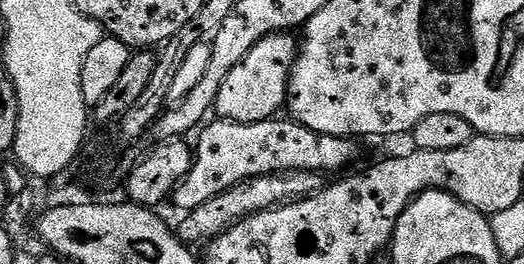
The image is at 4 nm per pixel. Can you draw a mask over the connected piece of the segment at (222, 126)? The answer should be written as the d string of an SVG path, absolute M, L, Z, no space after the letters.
M217 118L214 124L206 123L200 129L201 137L195 143L191 170L173 191L171 204L181 208L182 213L190 212L244 180L260 176L282 176L285 172L327 174L329 170L339 170L349 165L361 154L361 148L357 145L360 143L354 137L319 134L292 118L281 119L240 124Z

